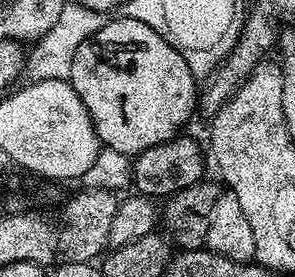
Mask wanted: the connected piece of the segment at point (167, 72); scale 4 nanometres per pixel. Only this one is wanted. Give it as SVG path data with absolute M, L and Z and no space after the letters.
M108 19L101 30L94 32L90 40L79 47L71 63L69 83L81 98L100 141L131 158L172 139L182 129L179 127L186 122L187 115L193 112L197 104L197 81L185 58L181 58L170 40L145 26L145 22L118 19Z

